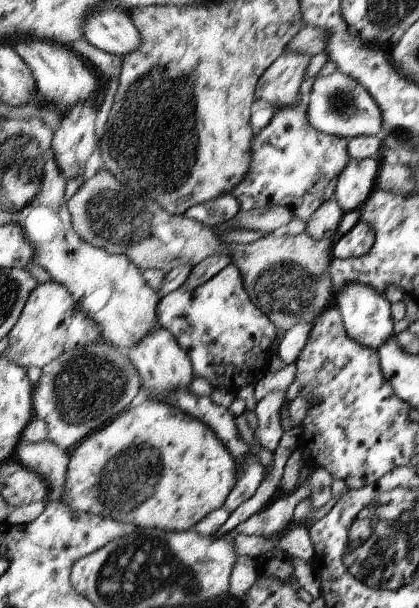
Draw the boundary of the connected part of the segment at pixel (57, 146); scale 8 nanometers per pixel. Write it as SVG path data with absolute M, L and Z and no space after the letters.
M79 103L62 113L52 148L60 174L67 181L80 177L88 158L98 151L98 140L94 134L97 110L95 104Z

